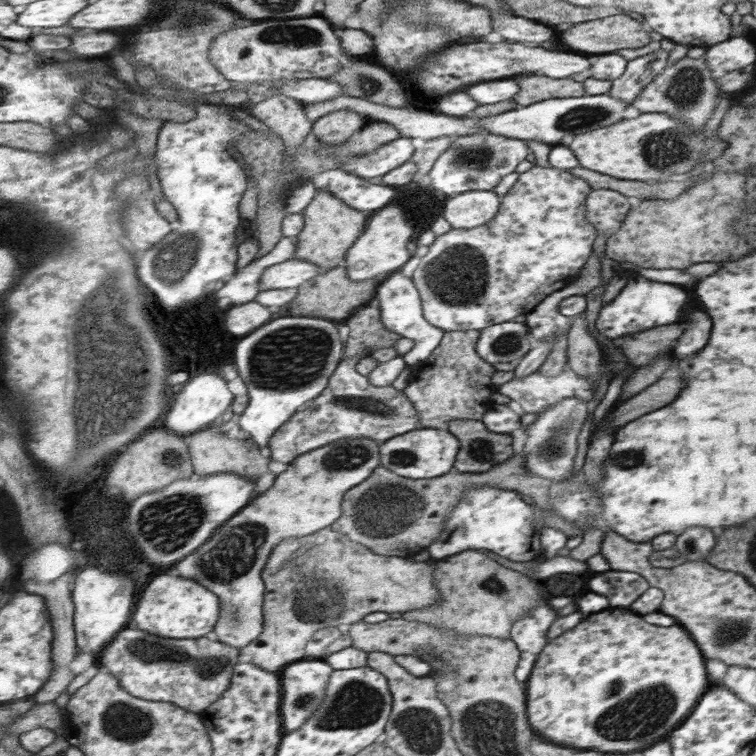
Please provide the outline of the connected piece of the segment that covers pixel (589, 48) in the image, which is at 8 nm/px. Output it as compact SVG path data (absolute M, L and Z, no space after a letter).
M609 16L593 22L575 24L561 32L565 46L587 54L605 54L621 48L639 48L647 44L647 30L641 30L639 22L627 16Z

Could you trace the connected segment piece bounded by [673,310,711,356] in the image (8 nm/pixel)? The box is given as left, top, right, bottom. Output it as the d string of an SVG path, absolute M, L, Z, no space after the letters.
M699 310L691 312L687 316L685 336L681 336L681 340L677 342L677 348L673 348L673 354L691 356L697 350L701 350L707 344L709 328L711 328L711 322L709 322L709 318L703 312L699 312Z

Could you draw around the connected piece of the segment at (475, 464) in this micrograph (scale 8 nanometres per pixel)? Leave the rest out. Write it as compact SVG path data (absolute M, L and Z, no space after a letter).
M452 420L448 424L449 432L460 443L455 462L460 473L485 472L513 455L510 434L491 432L477 420Z

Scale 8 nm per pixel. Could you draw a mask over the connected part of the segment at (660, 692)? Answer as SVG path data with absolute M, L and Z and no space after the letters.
M619 608L589 614L577 626L573 626L571 630L553 638L549 642L549 648L545 648L545 652L541 652L541 660L537 660L537 668L533 668L533 680L529 680L529 684L526 685L529 724L532 725L533 732L537 732L537 736L547 736L545 740L549 740L551 744L561 744L565 748L583 748L583 750L617 752L617 754L635 752L637 748L644 750L659 740L665 740L667 734L675 728L675 724L681 724L691 714L693 707L699 702L699 696L703 695L707 688L708 672L705 672L705 667L699 650L695 648L695 644L691 646L691 638L679 626L669 626L669 628L653 626L653 624L643 622L639 616L635 616L627 610L619 610Z

